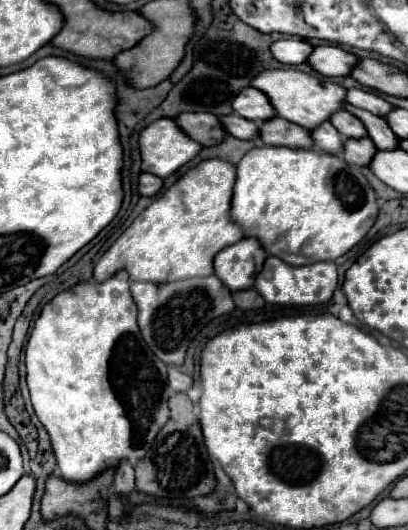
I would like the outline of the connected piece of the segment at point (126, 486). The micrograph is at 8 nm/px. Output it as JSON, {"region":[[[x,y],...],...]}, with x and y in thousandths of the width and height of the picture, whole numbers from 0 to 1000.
{"region":[[[299,874],[299,881],[284,885],[279,926],[294,938],[314,938],[328,926],[328,881],[319,874]]]}

